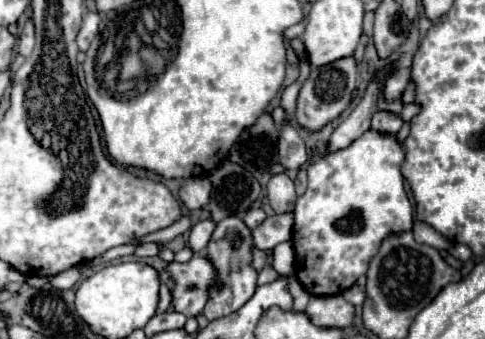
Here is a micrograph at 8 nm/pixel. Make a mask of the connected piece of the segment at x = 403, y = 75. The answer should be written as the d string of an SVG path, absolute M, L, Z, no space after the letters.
M399 68L395 70L389 78L387 78L387 84L383 88L383 94L385 94L385 102L395 102L401 98L401 94L405 92L409 84L409 68Z

